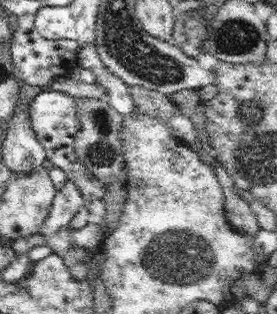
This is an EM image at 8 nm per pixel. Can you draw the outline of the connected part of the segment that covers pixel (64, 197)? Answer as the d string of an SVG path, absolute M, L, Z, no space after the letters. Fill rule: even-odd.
M66 180L64 188L58 190L50 206L50 212L38 229L38 233L44 238L52 232L62 230L69 226L72 217L84 207L79 188L71 180Z

